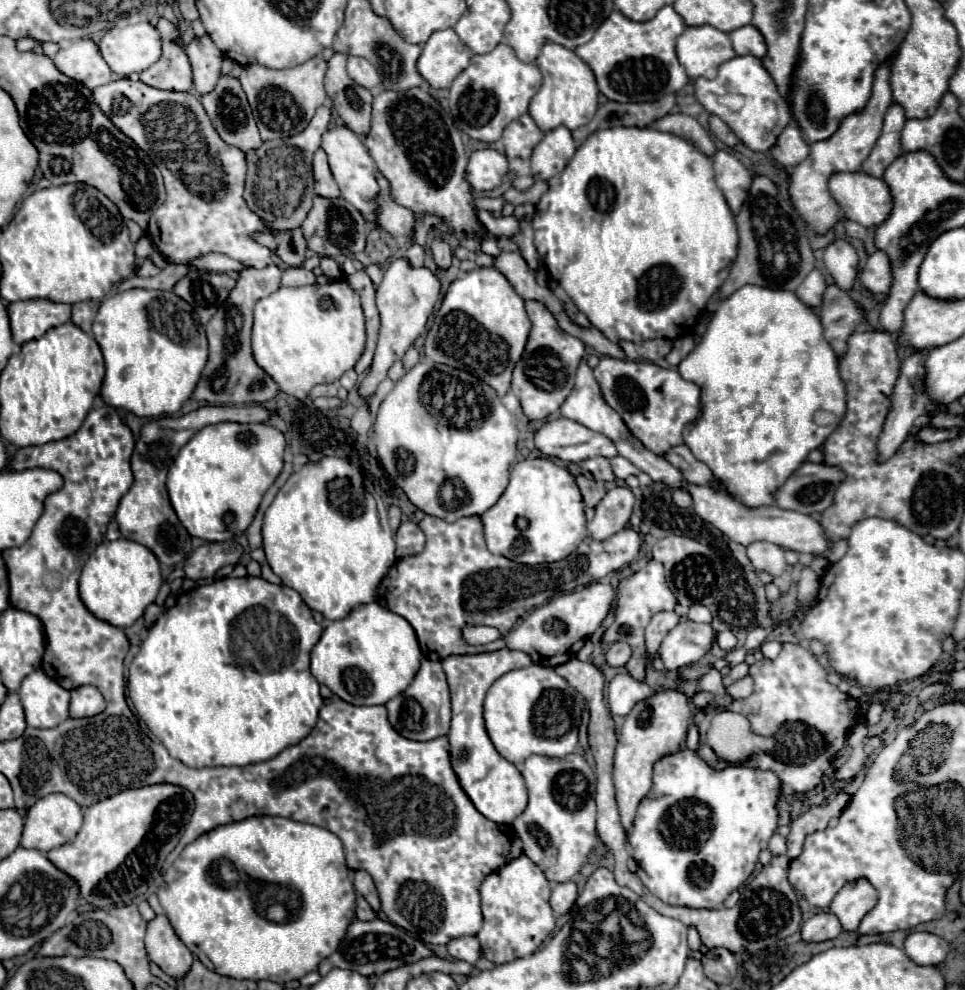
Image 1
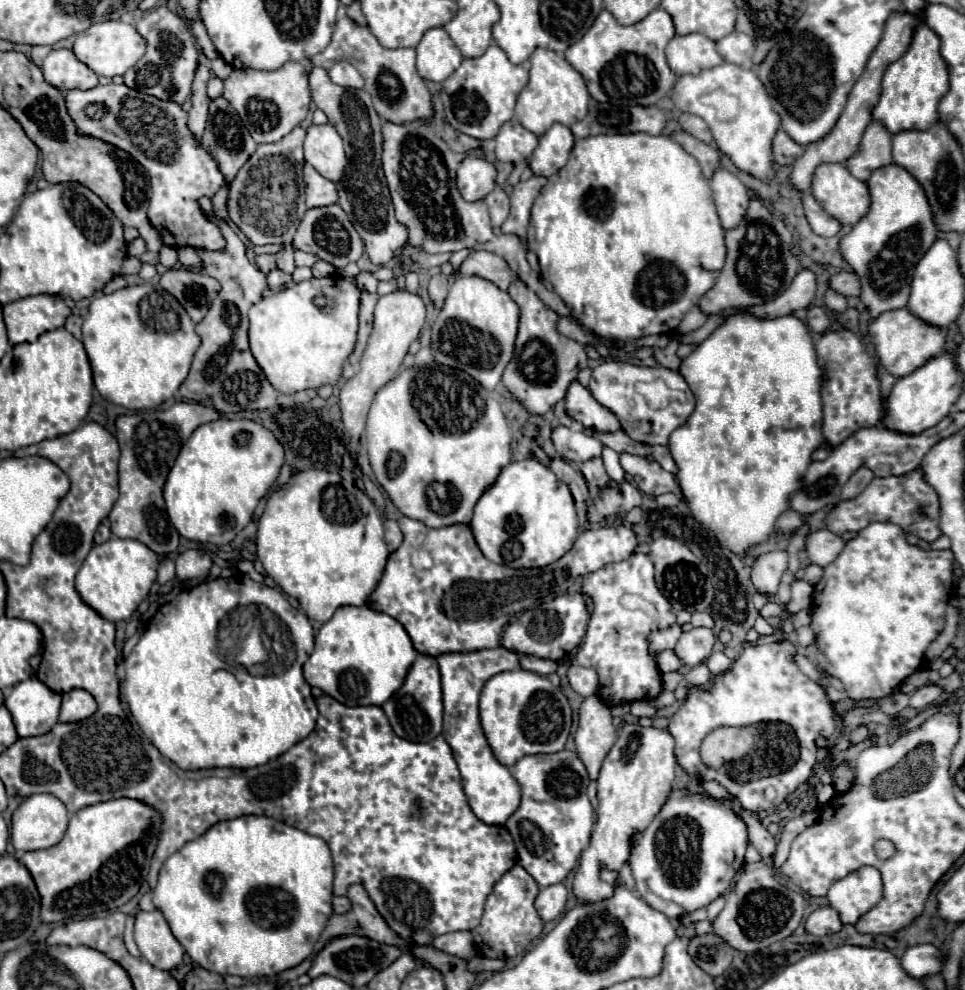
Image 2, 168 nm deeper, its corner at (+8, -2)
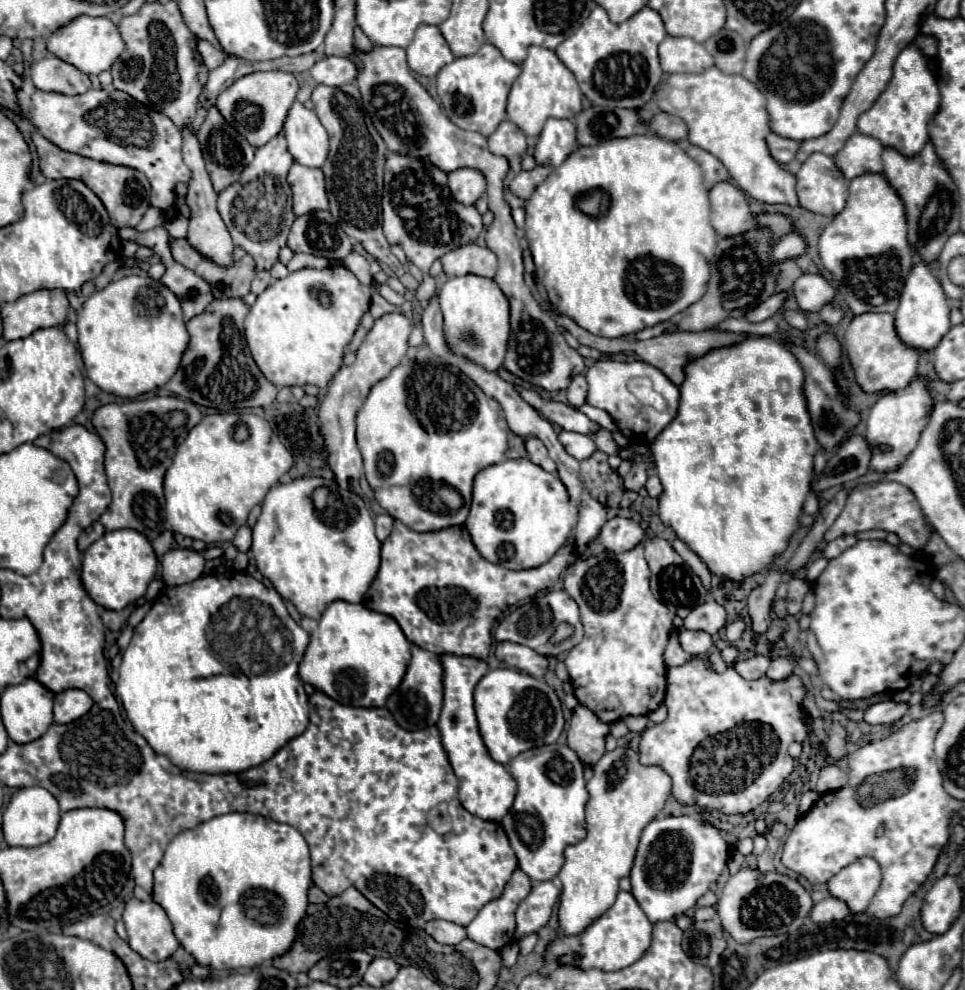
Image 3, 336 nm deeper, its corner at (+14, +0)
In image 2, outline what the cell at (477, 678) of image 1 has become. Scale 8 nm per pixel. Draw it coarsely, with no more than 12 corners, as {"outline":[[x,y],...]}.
{"outline":[[507,648],[443,654],[443,738],[473,814],[505,824],[519,784],[493,756],[479,694]]}

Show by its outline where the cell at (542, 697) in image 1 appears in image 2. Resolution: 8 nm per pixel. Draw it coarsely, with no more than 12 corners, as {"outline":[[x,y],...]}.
{"outline":[[517,668],[481,690],[495,758],[563,750],[571,706],[545,676]]}

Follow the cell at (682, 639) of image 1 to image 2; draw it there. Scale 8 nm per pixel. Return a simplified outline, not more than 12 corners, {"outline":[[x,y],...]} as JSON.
{"outline":[[709,628],[681,634],[675,652],[687,666],[705,662],[715,634]]}

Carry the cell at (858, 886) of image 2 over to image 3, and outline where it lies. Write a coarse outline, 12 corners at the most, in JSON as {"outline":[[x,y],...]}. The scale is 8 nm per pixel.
{"outline":[[861,858],[829,882],[853,914],[865,912],[881,868]]}

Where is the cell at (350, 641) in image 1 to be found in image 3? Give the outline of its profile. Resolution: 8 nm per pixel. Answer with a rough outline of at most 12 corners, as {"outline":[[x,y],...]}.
{"outline":[[337,600],[299,664],[347,706],[383,706],[411,644],[385,614]]}

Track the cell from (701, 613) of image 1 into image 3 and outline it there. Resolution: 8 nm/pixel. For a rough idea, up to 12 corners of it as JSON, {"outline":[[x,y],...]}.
{"outline":[[709,600],[697,606],[685,628],[719,632],[727,624],[727,614]]}

